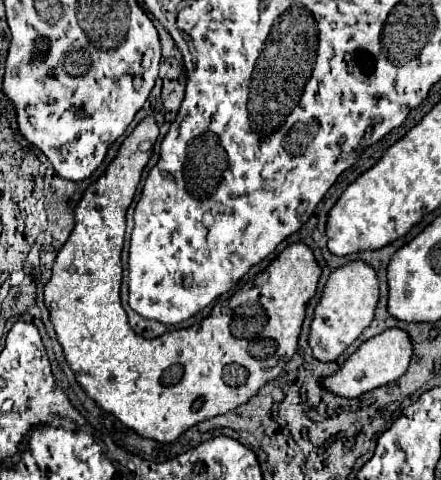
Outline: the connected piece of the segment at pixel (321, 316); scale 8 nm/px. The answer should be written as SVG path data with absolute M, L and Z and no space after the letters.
M355 260L333 270L313 310L313 322L307 336L307 342L313 350L315 360L331 362L339 358L347 350L347 346L355 342L359 334L373 322L377 300L379 300L377 274L369 264Z

